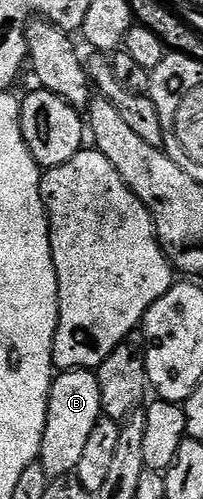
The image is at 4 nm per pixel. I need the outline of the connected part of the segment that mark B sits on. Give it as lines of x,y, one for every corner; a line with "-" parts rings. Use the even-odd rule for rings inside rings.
87,368
65,370
54,379
49,391
47,418
43,430
39,462
51,478
69,478
79,466
79,458
87,447
87,437
95,430
95,422
103,418
101,395
96,371

